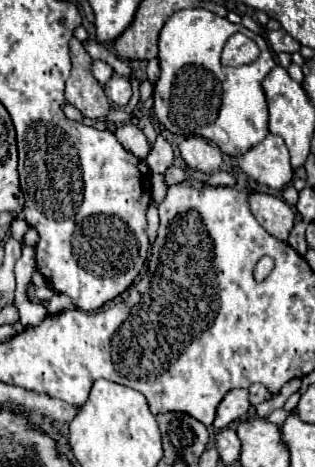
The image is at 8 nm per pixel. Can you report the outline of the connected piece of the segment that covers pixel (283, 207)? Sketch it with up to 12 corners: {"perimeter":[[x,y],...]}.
{"perimeter":[[252,192],[254,218],[278,240],[288,240],[294,212],[278,196]]}

